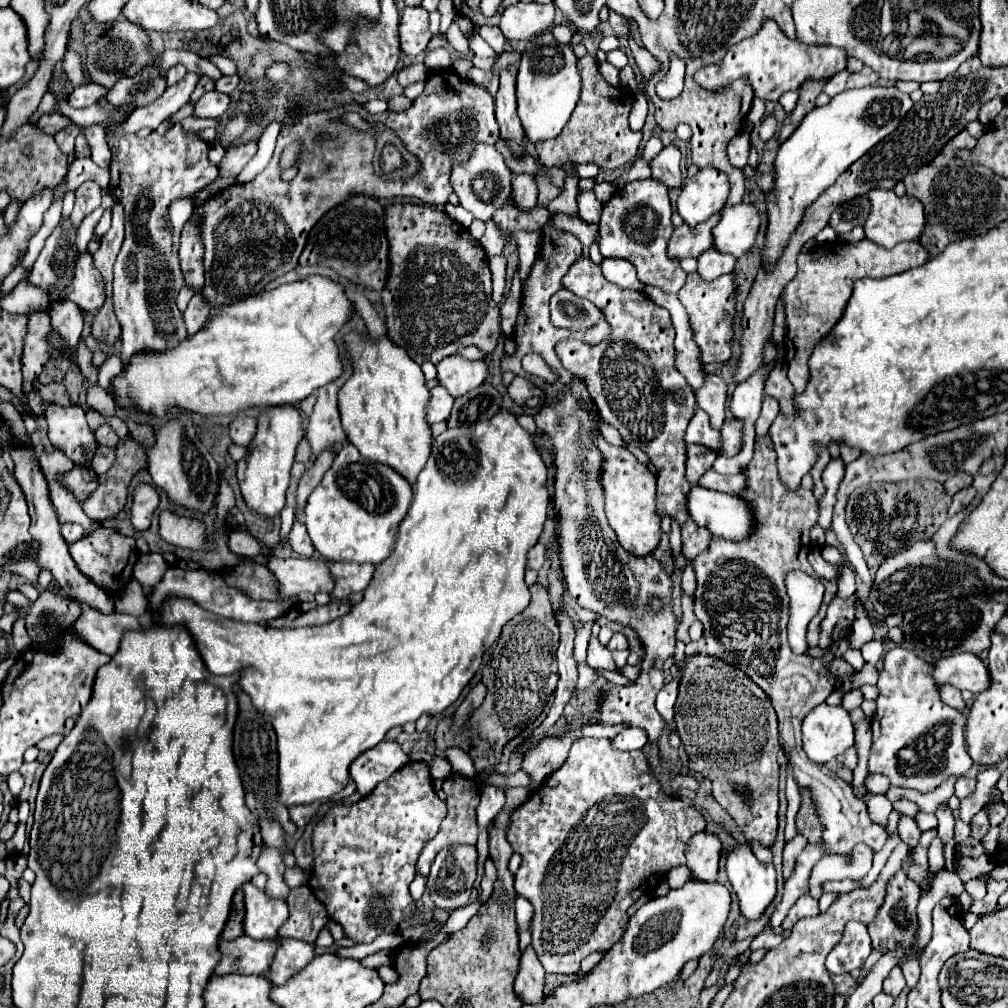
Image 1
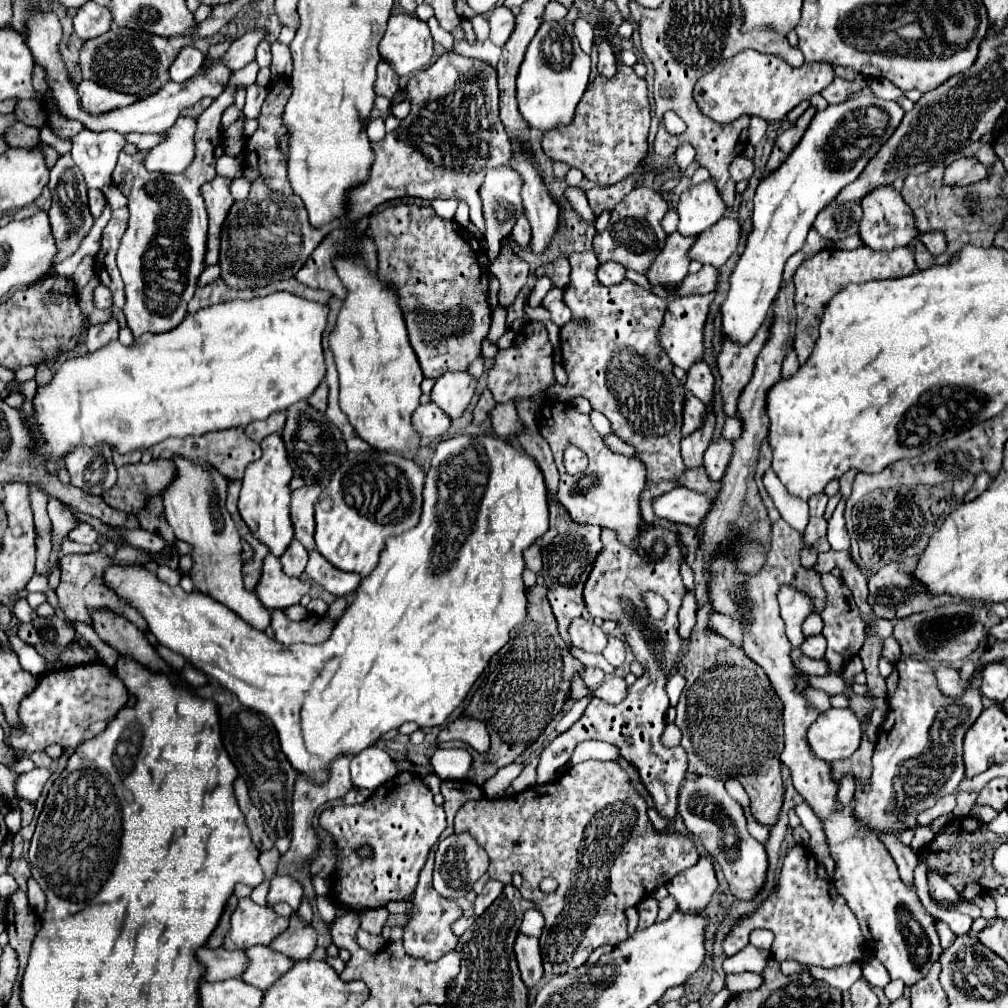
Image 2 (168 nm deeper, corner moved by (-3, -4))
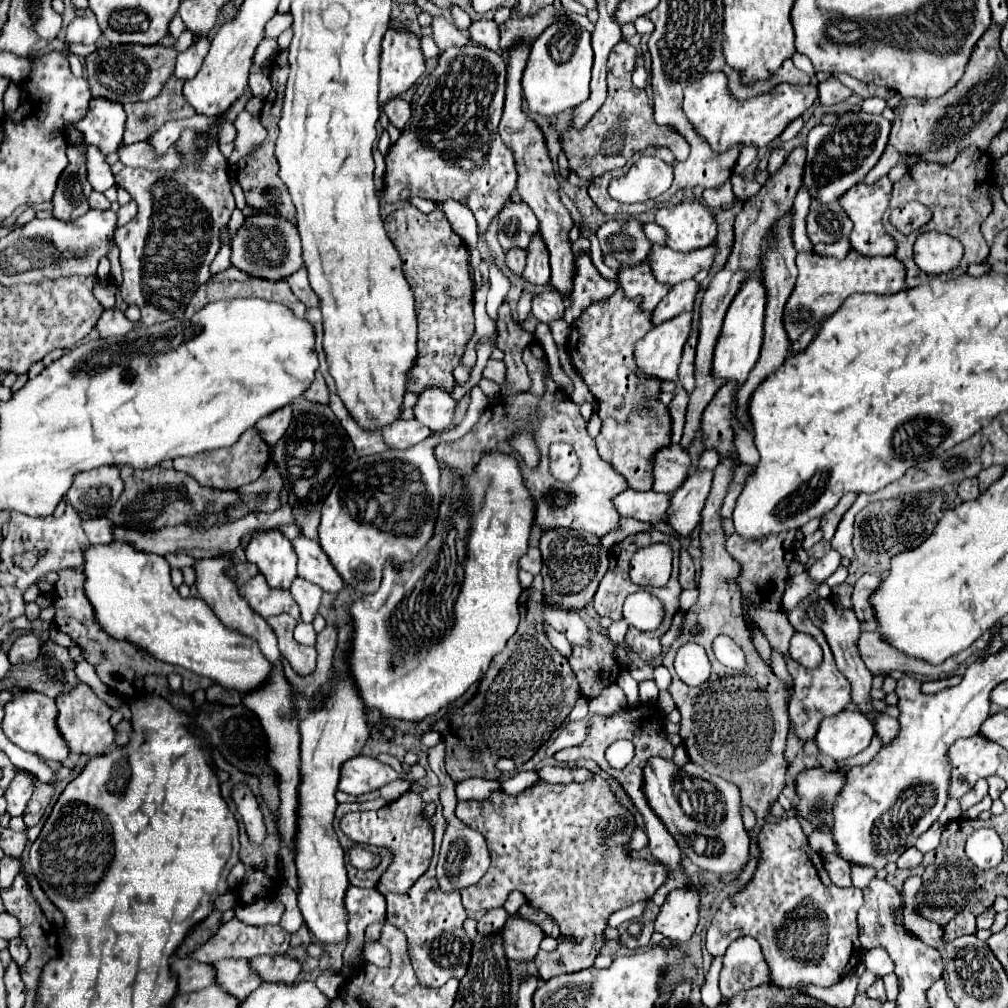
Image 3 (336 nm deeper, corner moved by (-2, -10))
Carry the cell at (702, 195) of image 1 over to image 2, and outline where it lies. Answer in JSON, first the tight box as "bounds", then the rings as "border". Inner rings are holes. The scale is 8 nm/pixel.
{"bounds":[677,178,727,236],"border":[[[709,178],[697,186],[687,188],[677,204],[679,214],[679,232],[683,236],[697,236],[711,228],[717,220],[723,218],[727,206],[715,190],[715,180]]]}

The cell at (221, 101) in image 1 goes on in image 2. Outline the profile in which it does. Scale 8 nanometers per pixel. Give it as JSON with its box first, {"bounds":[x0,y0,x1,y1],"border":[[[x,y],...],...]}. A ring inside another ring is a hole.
{"bounds":[145,116,195,172],"border":[[[179,116],[179,120],[167,130],[167,138],[151,148],[149,156],[145,158],[147,170],[155,172],[183,172],[193,160],[193,132],[195,132],[195,118]]]}

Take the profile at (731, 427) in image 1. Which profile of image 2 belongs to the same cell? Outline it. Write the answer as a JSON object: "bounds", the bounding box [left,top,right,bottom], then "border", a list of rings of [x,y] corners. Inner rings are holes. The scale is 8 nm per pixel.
{"bounds":[705,440,731,480],"border":[[[713,440],[705,452],[705,470],[711,480],[721,480],[723,472],[727,472],[727,460],[731,460],[731,440]]]}

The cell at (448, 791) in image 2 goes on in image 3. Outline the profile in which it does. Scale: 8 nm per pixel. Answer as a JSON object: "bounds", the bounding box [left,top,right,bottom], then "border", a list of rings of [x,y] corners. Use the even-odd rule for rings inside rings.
{"bounds":[386,786,472,986],"border":[[[430,786],[430,790],[420,792],[424,804],[436,804],[436,812],[430,818],[430,828],[434,832],[434,853],[431,858],[432,864],[428,870],[416,880],[416,884],[404,892],[404,894],[386,894],[388,914],[386,920],[390,920],[396,928],[400,928],[408,938],[408,954],[414,966],[414,972],[418,976],[418,982],[422,986],[442,986],[450,978],[462,978],[466,974],[466,966],[470,964],[470,950],[472,940],[462,928],[462,922],[466,920],[466,910],[460,902],[460,892],[444,894],[436,880],[436,862],[438,862],[442,834],[446,830],[446,820],[442,816],[440,808],[440,788]]]}

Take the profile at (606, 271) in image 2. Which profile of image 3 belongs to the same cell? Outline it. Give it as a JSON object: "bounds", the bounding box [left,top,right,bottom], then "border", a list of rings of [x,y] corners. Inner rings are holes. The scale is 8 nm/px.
{"bounds":[564,254,618,324],"border":[[[582,254],[576,258],[576,280],[574,280],[574,292],[572,292],[572,308],[564,312],[564,320],[572,324],[590,302],[600,302],[610,298],[616,292],[618,284],[616,280],[606,280],[600,276],[600,272],[594,268],[590,254]]]}

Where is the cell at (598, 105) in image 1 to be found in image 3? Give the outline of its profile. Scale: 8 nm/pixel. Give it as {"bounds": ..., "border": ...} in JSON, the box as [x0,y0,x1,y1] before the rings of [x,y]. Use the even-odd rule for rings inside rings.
{"bounds":[562,42,690,180],"border":[[[618,42],[608,58],[608,98],[602,104],[602,108],[594,114],[594,118],[586,124],[584,130],[568,128],[562,138],[562,150],[568,156],[570,170],[578,174],[582,180],[592,180],[596,176],[602,176],[604,172],[612,172],[622,168],[638,150],[644,150],[646,146],[668,146],[676,158],[684,160],[690,152],[686,140],[678,136],[676,132],[659,126],[652,118],[652,106],[644,90],[638,90],[630,76],[636,62],[636,48],[628,42]]]}

